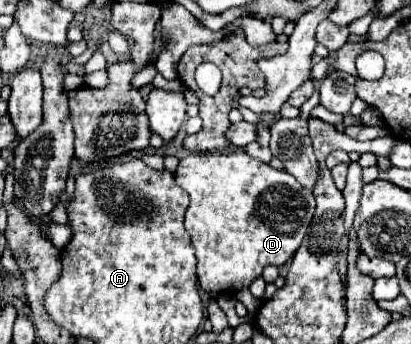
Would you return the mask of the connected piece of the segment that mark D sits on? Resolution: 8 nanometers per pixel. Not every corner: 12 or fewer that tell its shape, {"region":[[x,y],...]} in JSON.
{"region":[[247,155],[177,185],[199,285],[235,293],[299,249],[315,197]]}

